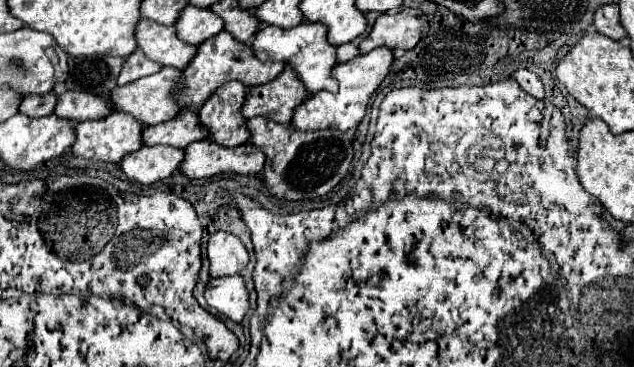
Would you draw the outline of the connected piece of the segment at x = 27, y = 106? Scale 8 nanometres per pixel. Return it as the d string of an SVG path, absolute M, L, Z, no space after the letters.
M49 92L43 96L25 96L19 104L19 112L29 116L29 118L41 118L41 116L49 116L53 114L57 102L57 94Z

